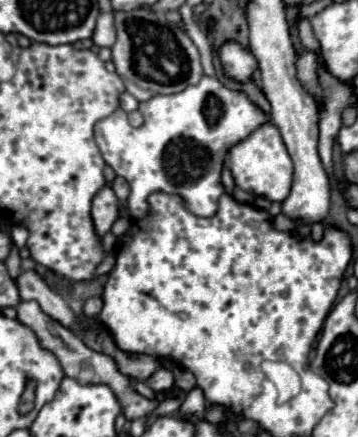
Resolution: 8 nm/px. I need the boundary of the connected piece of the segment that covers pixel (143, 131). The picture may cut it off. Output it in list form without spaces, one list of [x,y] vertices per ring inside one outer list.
[[[203,77],[197,85],[191,85],[189,89],[175,93],[175,95],[157,95],[149,101],[139,105],[139,111],[143,107],[143,125],[131,127],[127,121],[127,113],[123,109],[113,111],[109,117],[101,119],[95,125],[95,141],[97,147],[105,159],[105,163],[115,171],[115,175],[123,177],[129,187],[129,199],[127,207],[133,219],[139,219],[147,215],[147,191],[163,191],[169,195],[179,195],[185,203],[185,207],[197,215],[197,217],[211,217],[217,211],[217,199],[221,197],[223,183],[221,183],[221,167],[223,157],[237,141],[245,139],[261,121],[267,121],[267,115],[253,105],[243,91],[231,91],[227,89],[217,77]]]

